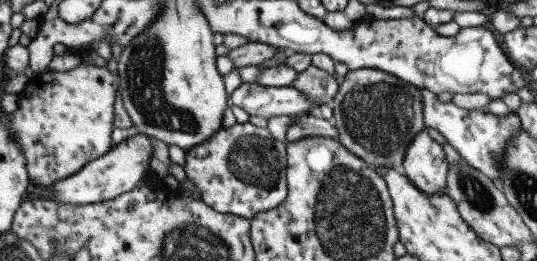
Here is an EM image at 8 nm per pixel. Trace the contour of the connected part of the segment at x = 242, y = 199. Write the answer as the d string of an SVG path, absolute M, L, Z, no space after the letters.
M250 122L236 123L232 127L220 128L206 142L185 150L183 171L197 189L204 205L221 214L232 214L238 218L252 216L283 202L287 194L285 182L285 142L274 139L266 128L256 127Z

